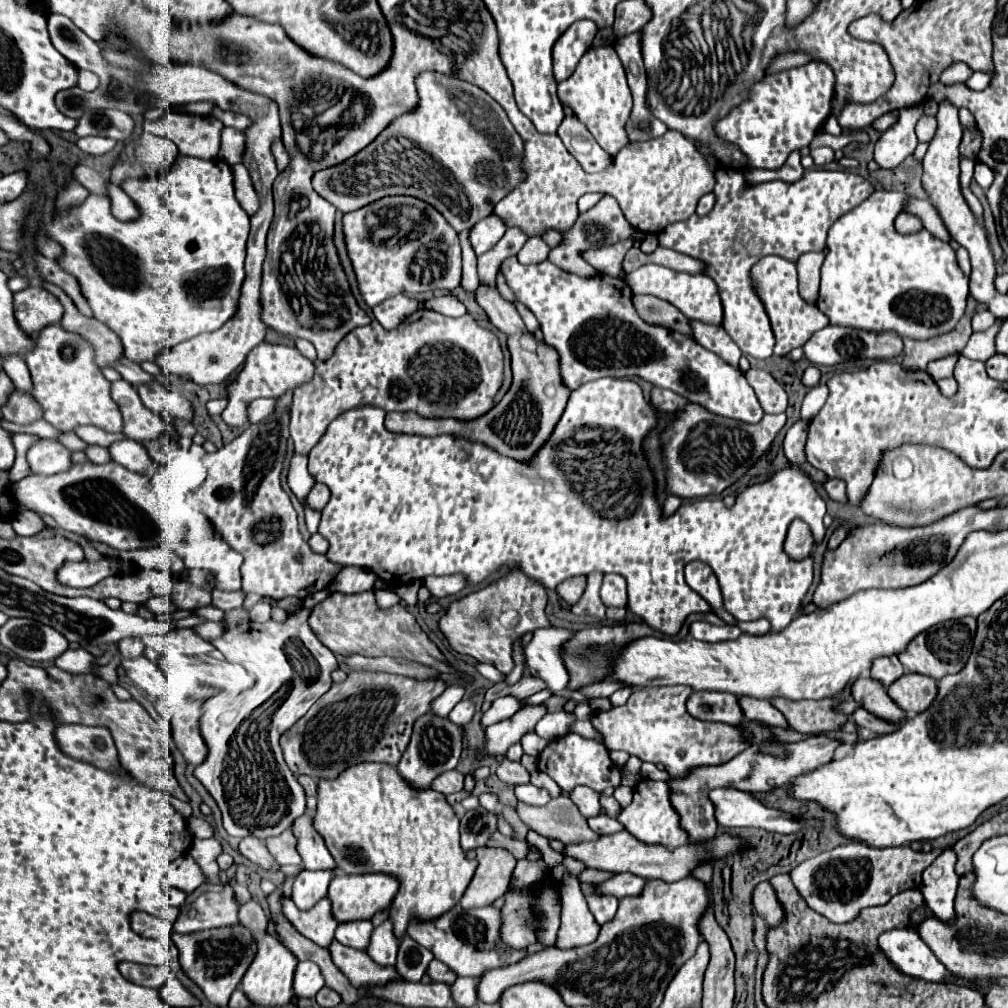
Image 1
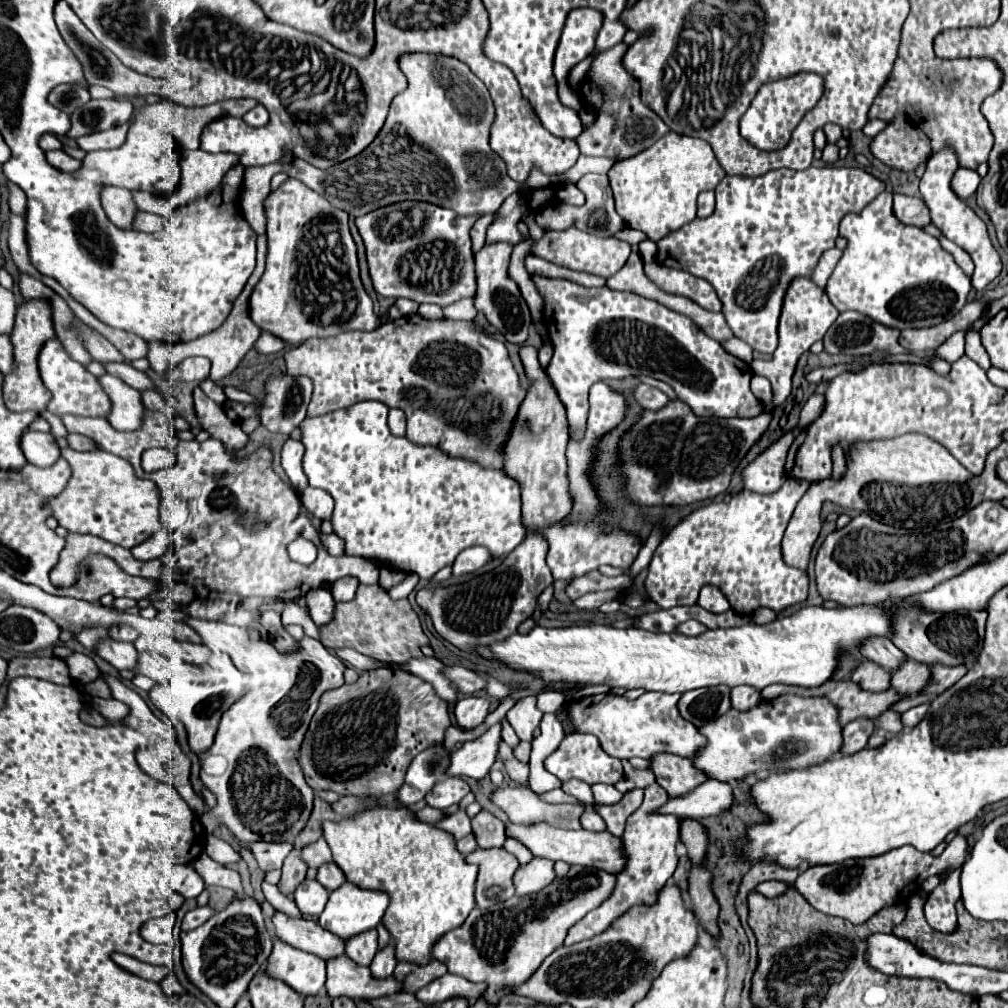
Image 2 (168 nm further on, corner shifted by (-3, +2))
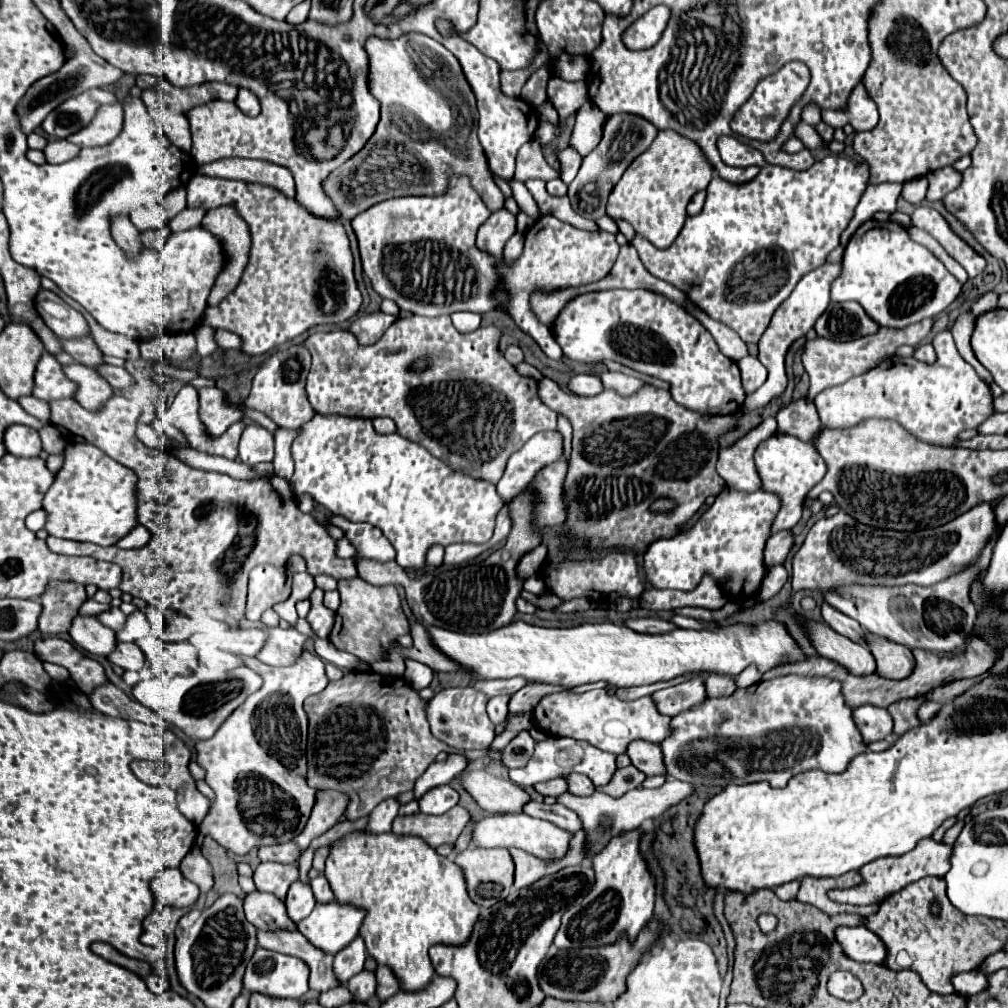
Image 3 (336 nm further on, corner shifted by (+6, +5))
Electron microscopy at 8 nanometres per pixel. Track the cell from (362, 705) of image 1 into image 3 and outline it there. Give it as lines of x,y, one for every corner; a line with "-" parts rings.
346,671
342,679
330,681
324,691
320,691
318,695
312,695
312,697
308,697
308,699
304,701
304,709
306,709
308,719
310,719
310,727
308,727
308,785
310,785
310,787
338,787
340,791
348,793
348,795
350,795
350,805
348,805
348,809
346,809
346,821
356,821
356,819
360,819
360,817
370,815
372,809
374,809
380,801
384,801
386,797
396,797
396,795
400,795
400,793
404,793
404,791
410,791
410,789
414,787
416,779
428,769
428,765
430,765
430,763
436,759
436,755
442,751
448,754
466,755
470,761
472,761
472,759
483,758
484,755
488,755
488,757
492,757
492,759
500,759
500,753
490,753
488,749
460,751
448,747
448,745
444,745
442,741
438,741
438,739
430,733
424,707
426,707
426,701
422,701
420,695
418,695
418,693
410,687
410,683
406,683
402,677
390,677
390,675
380,675
380,673
372,673
372,671
368,671
368,673

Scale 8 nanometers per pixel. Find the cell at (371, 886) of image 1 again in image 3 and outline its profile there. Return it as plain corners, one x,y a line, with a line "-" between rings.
332,901
326,905
316,905
314,911
296,925
296,929
324,953
336,955
352,939
356,939
362,919
362,909

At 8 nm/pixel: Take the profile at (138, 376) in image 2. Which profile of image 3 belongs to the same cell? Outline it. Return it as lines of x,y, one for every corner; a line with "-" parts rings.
78,337
78,339
60,339
62,349
76,357
78,363
88,365
88,367
96,367
102,363
102,353
96,347
96,343
92,341
92,337

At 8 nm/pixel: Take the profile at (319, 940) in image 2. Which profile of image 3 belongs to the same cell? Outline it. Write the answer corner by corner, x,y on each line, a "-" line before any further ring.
262,891
246,893
244,913
246,913
246,919
256,929
264,929
264,931
296,929
296,925
286,915
286,905
270,893
262,893

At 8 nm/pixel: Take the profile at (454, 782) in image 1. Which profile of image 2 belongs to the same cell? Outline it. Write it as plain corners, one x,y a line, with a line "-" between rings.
447,776
435,788
425,796
429,806
435,808
449,808
451,804
457,804
463,800
463,796
469,792
469,784
459,776

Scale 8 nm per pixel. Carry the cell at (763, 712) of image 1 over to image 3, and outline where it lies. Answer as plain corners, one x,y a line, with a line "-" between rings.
706,677
706,695
708,697
728,697
734,693
736,685
730,677

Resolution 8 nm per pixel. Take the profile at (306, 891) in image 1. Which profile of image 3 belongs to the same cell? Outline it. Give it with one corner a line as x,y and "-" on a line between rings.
296,881
296,883
290,887
290,891
288,891
284,903
286,903
286,913
288,913
288,917
290,917
294,923
298,923
298,921
302,921
304,917
310,915
310,911
312,911
314,905
316,905
316,899
314,899
314,895
312,895
310,885
304,885
302,881

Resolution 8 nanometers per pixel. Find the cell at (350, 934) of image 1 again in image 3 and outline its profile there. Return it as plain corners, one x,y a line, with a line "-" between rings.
356,937
346,949
338,951
334,955
334,975
338,983
346,983
354,975
358,975
364,969
366,961
366,947
360,937

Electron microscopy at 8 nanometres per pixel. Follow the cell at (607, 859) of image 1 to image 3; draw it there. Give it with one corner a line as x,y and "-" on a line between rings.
504,813
504,815
488,815
484,819
480,819
478,823
474,823
474,831
472,831
472,843
474,847
482,847
482,849
494,849
494,847
516,847
522,849
526,853
532,853
540,859
546,861
554,861
566,855
568,851
568,843
570,843
572,833
552,825
550,821
544,819
534,819
530,815
524,813

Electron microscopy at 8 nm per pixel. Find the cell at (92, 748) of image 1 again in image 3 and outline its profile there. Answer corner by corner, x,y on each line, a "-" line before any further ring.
106,683
94,689
89,695
89,700
92,707
98,709
100,713
122,717
122,719
134,719
142,723
152,723
152,725
162,725
162,719
154,711
130,699
122,689
118,689
112,683

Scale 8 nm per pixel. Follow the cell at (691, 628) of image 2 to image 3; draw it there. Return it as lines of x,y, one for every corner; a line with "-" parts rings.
628,619
624,621
624,625
628,629
634,629
636,633
650,633
650,635
662,635
676,629
674,623
662,619

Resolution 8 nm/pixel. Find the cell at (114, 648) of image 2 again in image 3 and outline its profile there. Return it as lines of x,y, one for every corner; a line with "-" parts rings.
74,615
68,629
72,641
92,655
108,657
116,647
116,633
98,621
96,615

